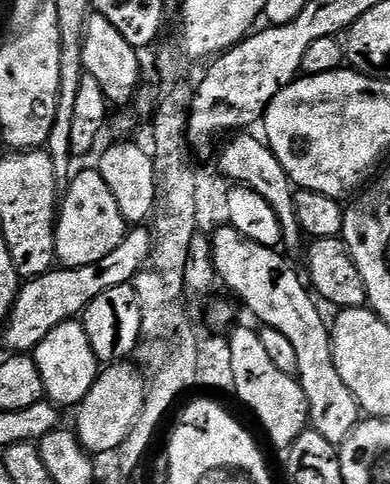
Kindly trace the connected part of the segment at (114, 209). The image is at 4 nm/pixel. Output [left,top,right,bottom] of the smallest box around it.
[56,170,130,267]

